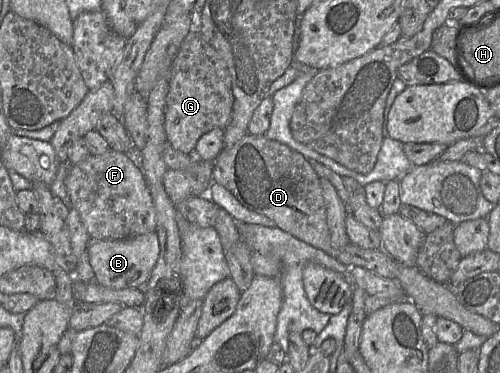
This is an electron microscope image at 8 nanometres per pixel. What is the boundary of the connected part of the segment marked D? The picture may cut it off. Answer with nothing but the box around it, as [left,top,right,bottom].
[212,133,400,279]

